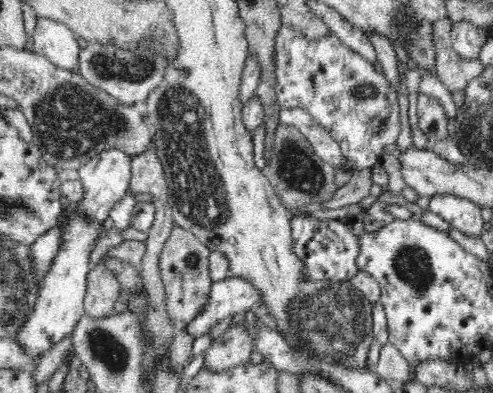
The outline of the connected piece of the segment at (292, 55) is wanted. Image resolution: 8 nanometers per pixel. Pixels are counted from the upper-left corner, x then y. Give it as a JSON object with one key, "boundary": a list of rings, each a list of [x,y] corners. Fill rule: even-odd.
{"boundary":[[[285,23],[280,24],[276,32],[276,46],[273,47],[273,64],[276,65],[276,100],[282,109],[303,108],[312,115],[312,118],[322,128],[332,135],[332,139],[339,144],[342,155],[346,158],[347,169],[364,170],[372,169],[376,162],[380,161],[380,154],[388,144],[397,144],[399,132],[401,131],[401,121],[399,120],[400,109],[398,108],[397,93],[394,90],[388,91],[388,108],[382,106],[374,110],[376,100],[374,96],[382,91],[385,76],[379,71],[377,64],[373,64],[346,46],[334,34],[328,34],[318,40],[307,38],[299,30],[293,29]],[[386,120],[386,124],[368,124],[368,122],[378,122]]]}

